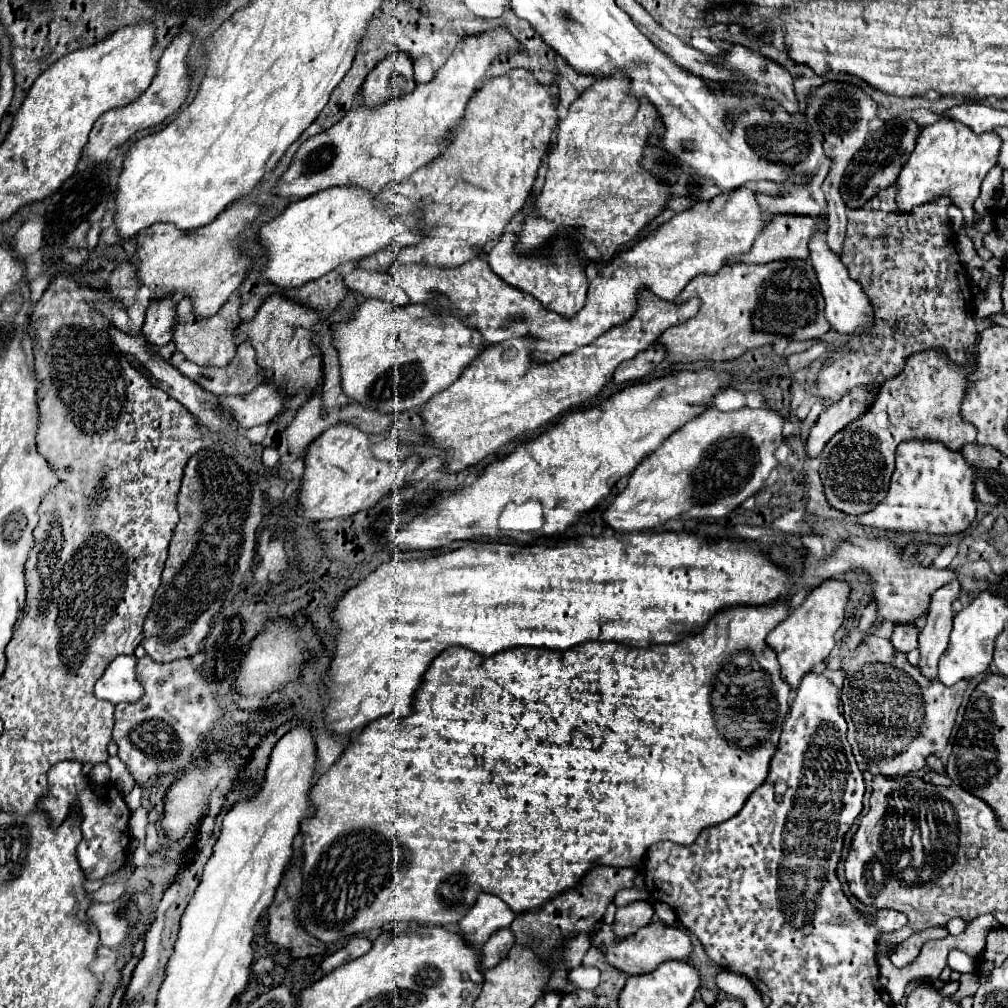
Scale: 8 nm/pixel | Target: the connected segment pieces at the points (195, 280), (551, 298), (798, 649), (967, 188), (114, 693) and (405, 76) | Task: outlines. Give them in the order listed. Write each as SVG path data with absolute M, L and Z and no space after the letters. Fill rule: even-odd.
M252 201L236 203L216 219L216 223L208 223L208 227L200 227L200 231L178 231L166 223L154 223L152 227L138 233L138 267L136 277L140 285L150 289L150 299L164 299L168 295L188 297L192 299L192 309L196 319L212 317L226 303L230 293L234 293L244 275L250 269L250 259L240 255L238 235L260 215L260 205Z
M506 233L498 241L498 245L488 255L490 269L508 285L536 297L542 303L542 307L546 307L548 311L554 311L562 317L574 317L584 307L588 283L586 283L584 267L580 259L574 255L572 241L560 237L552 241L550 247L542 255L526 257L526 255L516 253L516 239L518 237L514 233Z
M838 579L822 581L820 587L816 587L806 601L792 611L768 637L766 645L776 653L780 663L780 675L790 685L790 689L798 689L802 677L810 673L816 665L824 663L828 653L834 649L834 633L844 621L844 607L848 603L848 583Z
M938 119L934 125L924 127L916 139L916 149L910 153L896 181L896 211L910 213L914 207L936 197L948 197L964 215L970 215L986 173L998 163L1000 147L1000 137L994 131L976 135L962 123L950 123L948 119Z
M134 655L116 657L110 663L106 675L102 675L100 681L96 683L94 695L114 705L120 701L128 703L138 701L142 695L142 687L136 679L136 657Z
M398 53L398 63L378 63L362 85L362 105L378 107L396 95L414 91L414 71L408 55Z

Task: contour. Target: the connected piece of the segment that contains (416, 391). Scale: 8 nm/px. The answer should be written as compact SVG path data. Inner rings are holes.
M366 299L354 309L352 315L354 317L350 321L336 323L332 331L332 345L338 351L342 391L352 401L372 411L392 413L402 401L404 401L404 411L422 407L432 395L452 385L458 379L460 371L464 371L464 367L480 353L482 339L478 331L464 327L464 321L456 319L454 315L448 313L438 315L428 307L410 303L402 309L396 309L380 299Z

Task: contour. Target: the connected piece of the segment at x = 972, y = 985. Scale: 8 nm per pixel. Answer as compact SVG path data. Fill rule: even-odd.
M964 973L958 983L960 983L960 987L958 987L958 993L954 993L952 1001L960 1001L968 995L974 995L978 989L978 977L974 973Z

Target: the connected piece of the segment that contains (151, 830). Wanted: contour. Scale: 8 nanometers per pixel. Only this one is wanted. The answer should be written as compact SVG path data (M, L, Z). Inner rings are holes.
M148 825L146 827L146 841L144 841L146 849L152 853L160 847L160 837L158 837L158 831L156 831L156 825Z

